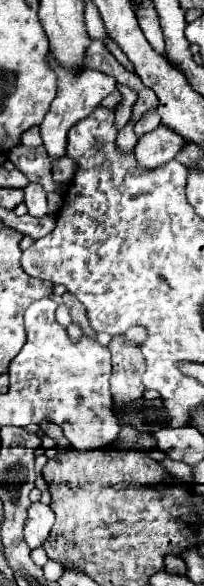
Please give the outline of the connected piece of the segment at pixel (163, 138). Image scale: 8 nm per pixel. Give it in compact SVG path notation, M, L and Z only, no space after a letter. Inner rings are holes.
M160 124L156 130L146 134L146 138L138 140L134 150L138 166L142 166L144 170L164 166L182 150L182 142L184 138L180 134L174 134L174 130Z

